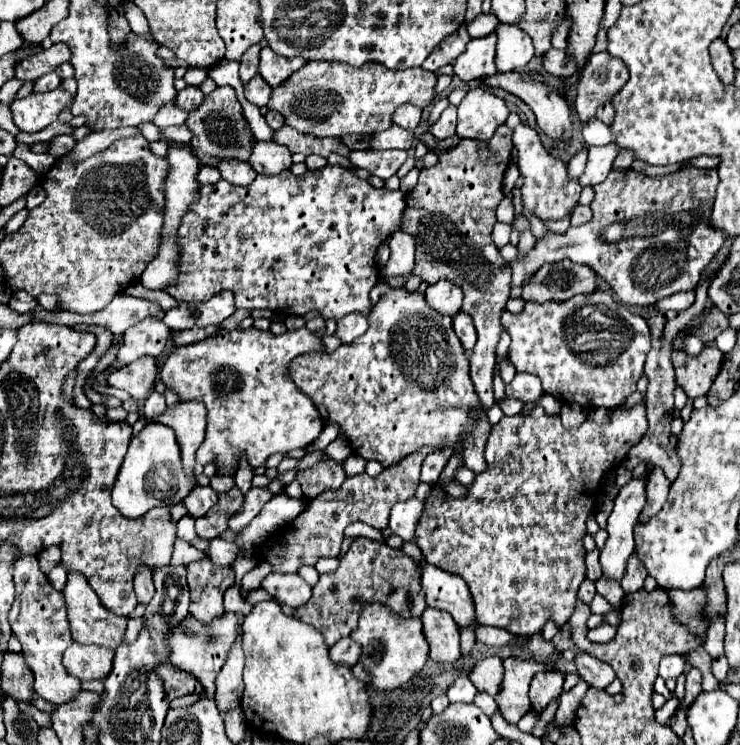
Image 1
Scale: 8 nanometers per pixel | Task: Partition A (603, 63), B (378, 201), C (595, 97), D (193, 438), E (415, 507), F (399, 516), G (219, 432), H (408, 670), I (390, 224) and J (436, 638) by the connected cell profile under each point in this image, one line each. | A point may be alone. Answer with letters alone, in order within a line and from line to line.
A C
B I
D
E F
G
H
J

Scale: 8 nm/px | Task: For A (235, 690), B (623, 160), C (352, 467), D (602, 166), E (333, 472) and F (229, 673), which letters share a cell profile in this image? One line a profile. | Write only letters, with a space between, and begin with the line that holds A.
A F
B
C
D
E

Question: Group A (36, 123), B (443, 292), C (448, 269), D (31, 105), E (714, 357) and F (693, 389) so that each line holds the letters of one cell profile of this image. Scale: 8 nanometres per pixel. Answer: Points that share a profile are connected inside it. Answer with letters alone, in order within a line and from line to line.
A D
B
C
E F

